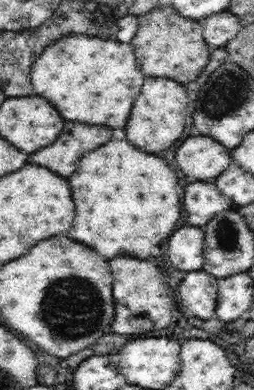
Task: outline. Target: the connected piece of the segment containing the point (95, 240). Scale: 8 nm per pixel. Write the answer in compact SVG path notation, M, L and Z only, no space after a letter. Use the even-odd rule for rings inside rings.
M111 140L97 150L89 152L81 158L79 170L69 176L69 186L73 192L73 200L77 206L75 222L69 230L69 236L73 240L79 240L87 246L91 246L95 252L103 254L107 260L119 254L139 256L147 258L153 250L153 246L161 244L177 226L179 212L181 212L181 198L175 192L177 176L173 168L159 156L147 154L127 140Z

